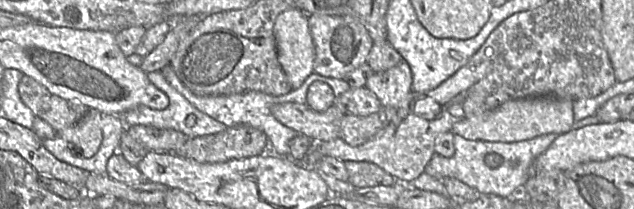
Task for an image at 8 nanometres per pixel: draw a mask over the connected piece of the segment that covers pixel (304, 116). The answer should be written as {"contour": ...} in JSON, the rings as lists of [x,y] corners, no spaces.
{"contour":[[[282,103],[272,107],[273,116],[283,125],[298,134],[305,135],[315,143],[340,138],[340,124],[343,113],[337,105],[325,112],[316,112],[305,104]]]}

